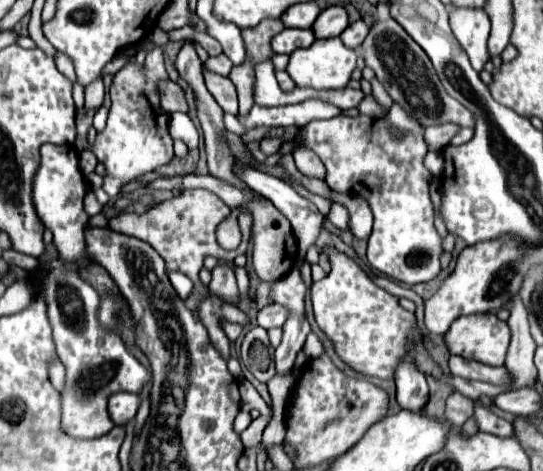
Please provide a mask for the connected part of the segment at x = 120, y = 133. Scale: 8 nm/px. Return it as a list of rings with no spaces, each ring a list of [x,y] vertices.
[[[154,45],[154,49],[148,51],[144,67],[138,67],[134,61],[130,61],[114,75],[114,81],[110,85],[112,107],[108,123],[106,129],[96,135],[94,145],[90,145],[84,137],[78,137],[74,141],[74,147],[78,151],[92,151],[106,167],[102,189],[110,197],[118,197],[126,183],[138,181],[142,175],[154,171],[160,165],[166,165],[174,157],[172,137],[168,133],[168,113],[160,107],[156,89],[156,83],[160,79],[168,79],[164,69],[164,47]]]

